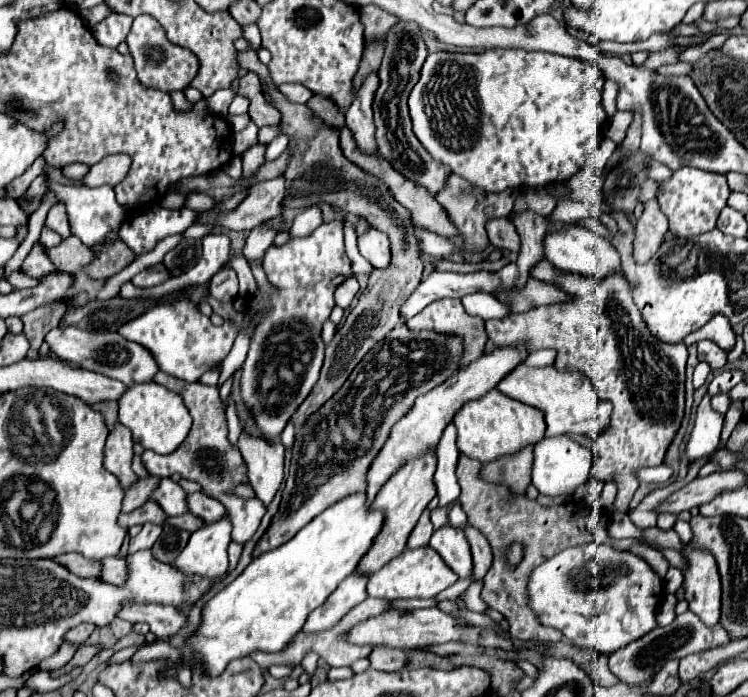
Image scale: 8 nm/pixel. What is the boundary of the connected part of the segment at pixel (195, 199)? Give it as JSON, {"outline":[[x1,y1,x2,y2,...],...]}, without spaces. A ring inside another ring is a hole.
{"outline":[[194,193,187,197,185,206,193,210,206,211,212,208,215,203,216,202,208,195]]}

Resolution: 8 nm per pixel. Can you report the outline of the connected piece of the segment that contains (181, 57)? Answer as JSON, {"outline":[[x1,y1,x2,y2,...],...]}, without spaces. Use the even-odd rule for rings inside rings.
{"outline":[[148,14,134,18,134,24,132,24,132,30,126,38,126,44,128,44,130,54,134,58,138,80,146,88,158,88,164,92,184,90,184,88,188,88,190,80,198,72,198,60,186,48,178,48,178,46,170,44,164,34,164,28,158,24,158,20,154,20]]}

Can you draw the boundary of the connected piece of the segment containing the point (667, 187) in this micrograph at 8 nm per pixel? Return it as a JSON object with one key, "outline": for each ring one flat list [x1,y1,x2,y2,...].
{"outline":[[680,168,674,172,670,180,662,182,658,204,660,210,666,214,674,236,690,238,716,228,720,210,726,206,728,196,730,196,730,188,726,176,718,176,716,172,700,172,700,168]]}

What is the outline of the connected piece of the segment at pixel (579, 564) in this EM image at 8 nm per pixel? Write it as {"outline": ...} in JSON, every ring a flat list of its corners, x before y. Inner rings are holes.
{"outline":[[592,542,566,548,538,566,530,576,528,594,540,624,558,628,578,648,608,656,658,626,656,606,664,594,664,584,632,552]]}

